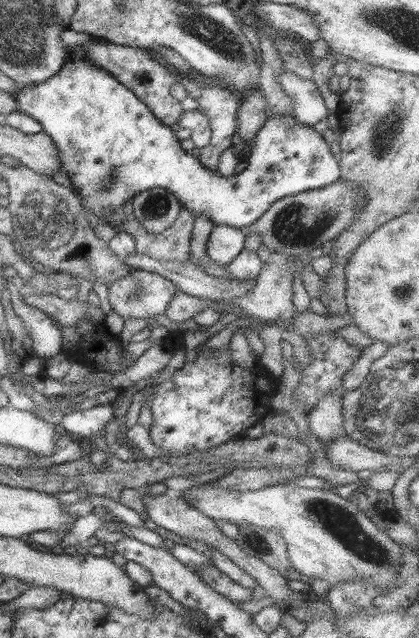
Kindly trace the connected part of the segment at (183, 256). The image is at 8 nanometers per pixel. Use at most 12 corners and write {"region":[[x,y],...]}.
{"region":[[122,206],[102,222],[133,237],[134,250],[159,261],[190,260],[193,213],[185,206],[169,228],[145,231]]}

